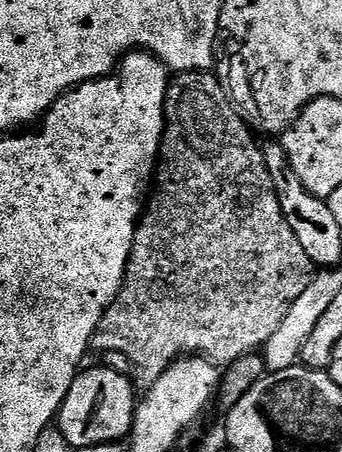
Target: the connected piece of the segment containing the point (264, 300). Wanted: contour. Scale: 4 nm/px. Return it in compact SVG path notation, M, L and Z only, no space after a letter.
M181 71L168 84L164 102L164 136L160 142L160 157L154 172L152 200L149 203L147 200L136 225L124 283L116 294L116 300L104 310L96 332L92 334L91 346L95 350L97 347L97 352L117 350L129 358L132 366L131 378L140 389L152 387L154 381L158 381L158 377L166 373L168 366L181 357L203 357L217 365L227 365L244 355L259 352L270 341L270 337L274 337L278 325L282 325L286 313L290 313L290 305L294 305L294 301L302 297L302 292L306 290L306 285L310 285L314 274L314 264L306 255L306 249L302 249L298 237L294 237L294 229L286 225L282 205L278 205L278 197L274 193L274 181L270 181L270 173L264 164L264 152L261 144L256 144L257 136L253 128L245 123L243 115L236 110L223 82L214 76L212 71Z

